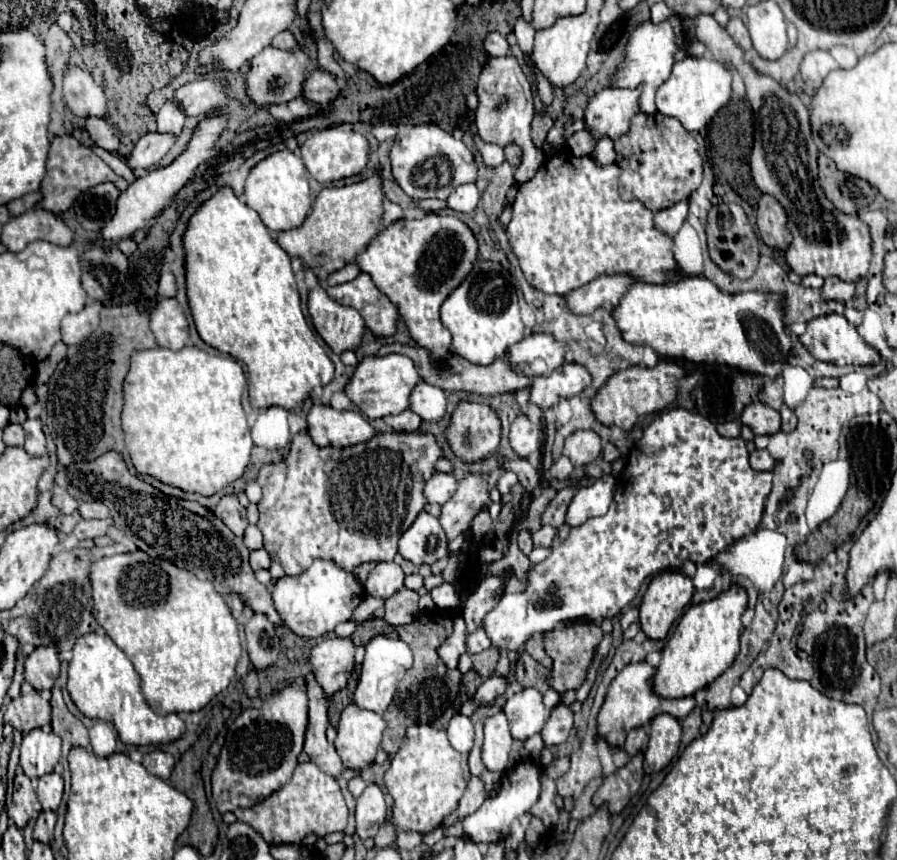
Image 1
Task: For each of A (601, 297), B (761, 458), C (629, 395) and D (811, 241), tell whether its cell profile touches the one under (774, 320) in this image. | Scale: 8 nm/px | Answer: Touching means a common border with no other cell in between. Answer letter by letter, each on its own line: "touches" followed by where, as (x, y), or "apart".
A: touches (623, 294)
B: apart
C: touches (669, 359)
D: apart

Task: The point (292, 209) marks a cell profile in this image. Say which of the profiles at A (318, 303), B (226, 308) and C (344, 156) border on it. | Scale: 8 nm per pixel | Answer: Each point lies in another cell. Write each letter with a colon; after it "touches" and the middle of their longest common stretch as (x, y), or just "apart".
A: apart
B: touches (257, 214)
C: touches (305, 167)

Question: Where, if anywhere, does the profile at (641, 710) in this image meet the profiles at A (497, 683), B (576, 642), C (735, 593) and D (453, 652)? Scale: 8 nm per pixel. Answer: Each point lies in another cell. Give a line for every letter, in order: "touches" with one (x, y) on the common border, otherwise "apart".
A: apart
B: apart
C: touches (663, 695)
D: apart

